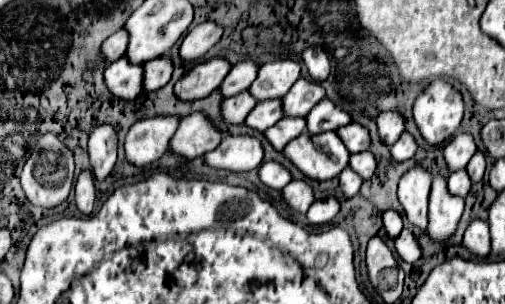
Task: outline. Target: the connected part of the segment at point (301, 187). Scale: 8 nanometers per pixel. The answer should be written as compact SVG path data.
M292 180L284 190L282 190L286 202L290 204L290 208L306 214L310 204L314 202L314 190L308 182L304 180Z

